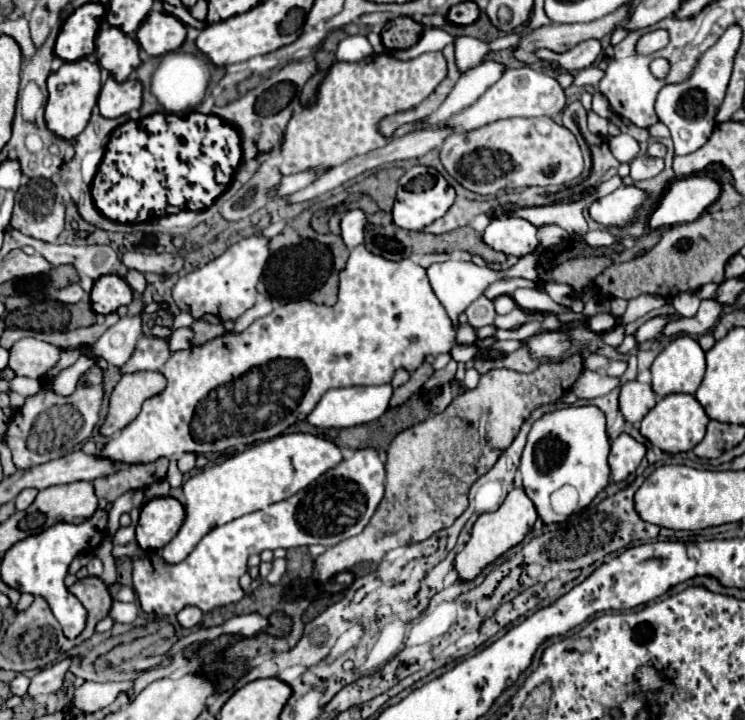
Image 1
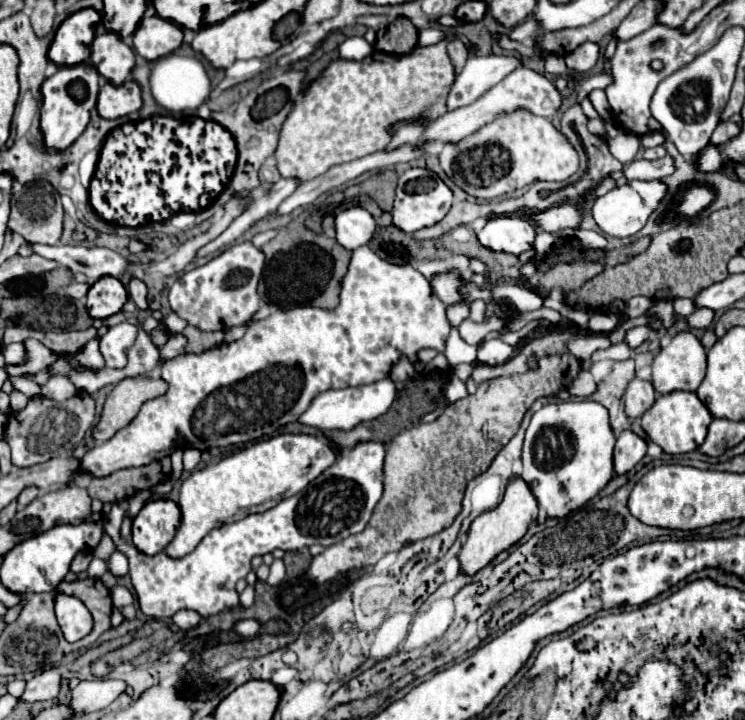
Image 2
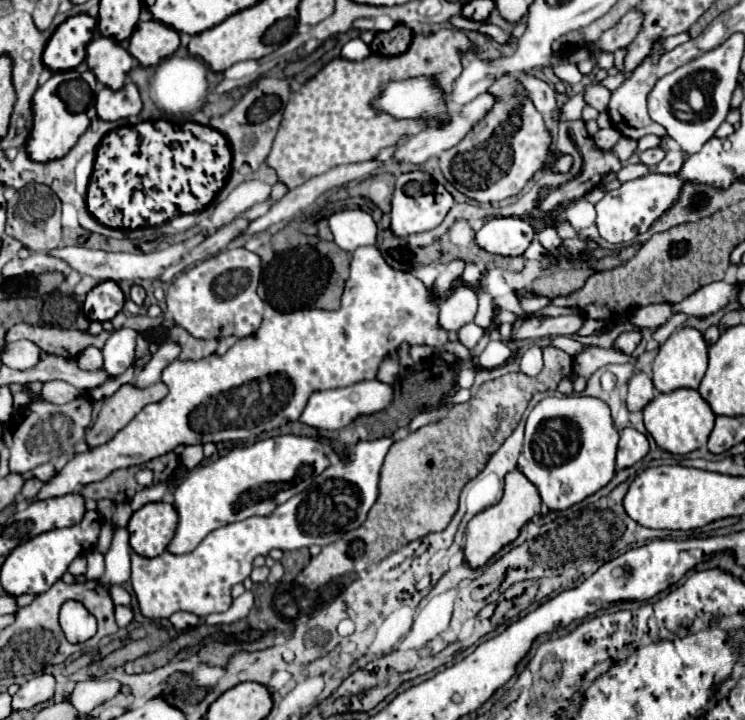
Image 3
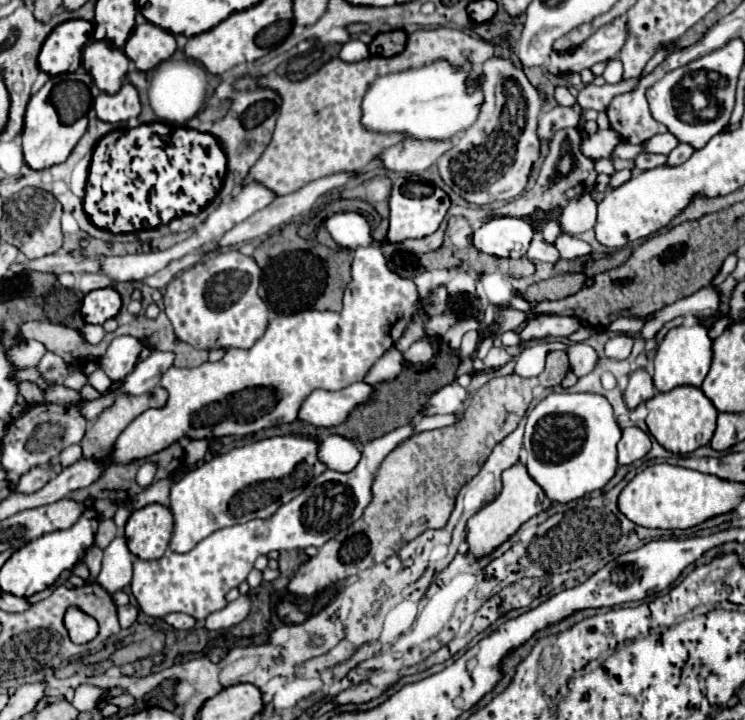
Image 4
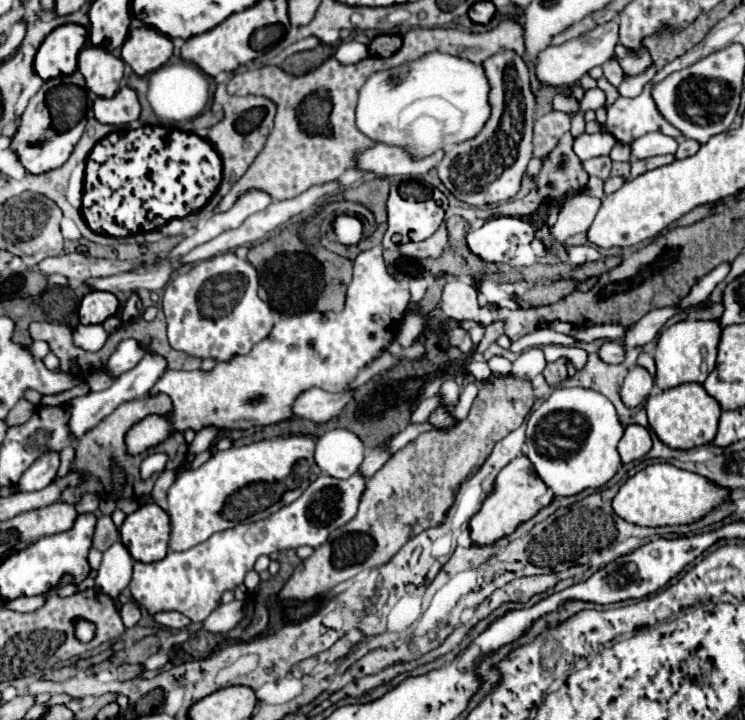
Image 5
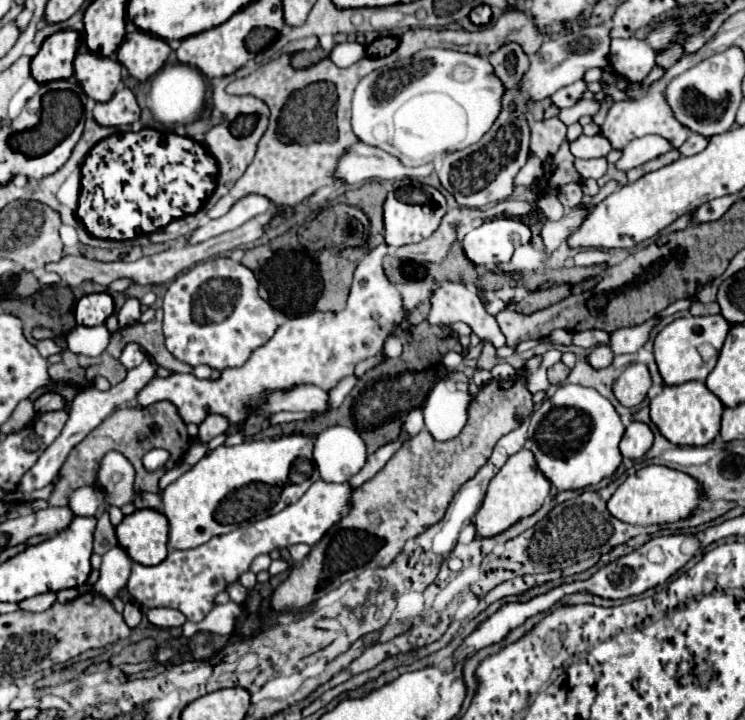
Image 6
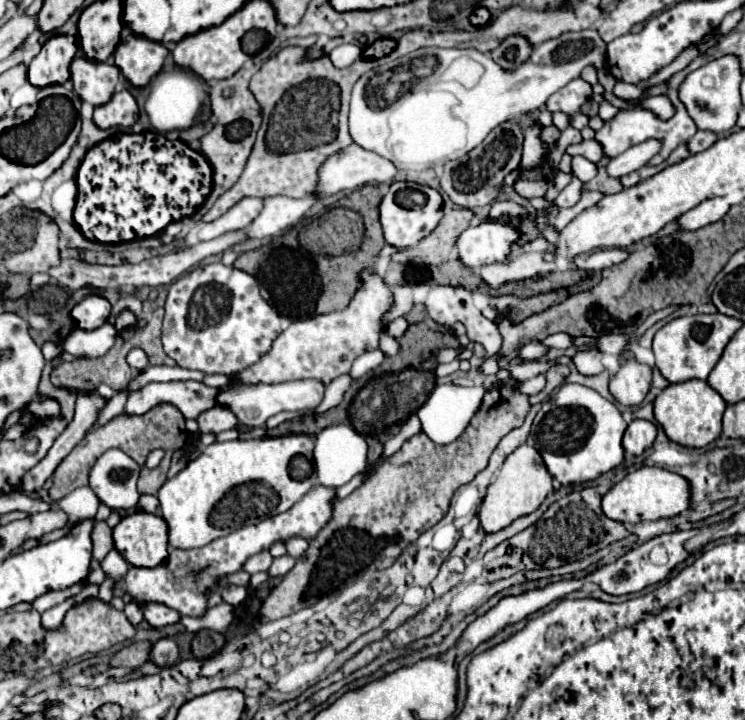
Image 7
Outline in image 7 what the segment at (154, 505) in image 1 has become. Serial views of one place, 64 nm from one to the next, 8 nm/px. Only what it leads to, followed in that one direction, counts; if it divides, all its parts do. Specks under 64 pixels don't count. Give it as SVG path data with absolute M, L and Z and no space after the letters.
M150 512L124 516L114 528L114 544L132 566L154 568L168 558L168 526Z

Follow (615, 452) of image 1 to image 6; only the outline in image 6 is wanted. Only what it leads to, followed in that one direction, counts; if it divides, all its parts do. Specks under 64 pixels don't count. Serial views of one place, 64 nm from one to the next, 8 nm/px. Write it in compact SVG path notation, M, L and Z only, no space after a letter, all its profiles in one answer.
M630 422L630 426L624 432L624 438L620 442L620 452L624 458L638 460L650 450L652 440L654 440L654 434L652 434L650 426L646 426L644 422Z

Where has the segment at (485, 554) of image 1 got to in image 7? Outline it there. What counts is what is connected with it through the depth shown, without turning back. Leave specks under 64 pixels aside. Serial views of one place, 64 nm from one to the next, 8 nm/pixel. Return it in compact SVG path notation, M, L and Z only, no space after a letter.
M522 444L518 450L514 450L504 460L496 480L490 482L490 486L488 486L488 492L486 492L480 512L478 512L482 530L488 534L498 532L500 528L506 528L508 524L512 524L516 518L534 512L546 500L550 490L552 490L552 476L548 474L540 454L532 446Z

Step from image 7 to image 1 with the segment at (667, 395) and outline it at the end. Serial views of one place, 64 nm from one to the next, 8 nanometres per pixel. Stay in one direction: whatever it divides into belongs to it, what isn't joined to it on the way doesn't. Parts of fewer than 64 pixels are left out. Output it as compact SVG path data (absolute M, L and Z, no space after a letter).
M670 394L670 396L660 398L658 404L644 416L642 426L640 426L640 434L646 440L650 440L652 446L660 448L662 452L676 454L676 452L692 450L704 438L706 424L708 424L708 416L694 396L690 396L690 394Z

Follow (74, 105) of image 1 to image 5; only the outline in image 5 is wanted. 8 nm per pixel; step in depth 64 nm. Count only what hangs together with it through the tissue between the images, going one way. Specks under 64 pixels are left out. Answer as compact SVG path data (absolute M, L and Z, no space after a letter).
M44 82L38 94L28 102L28 108L24 110L18 122L18 130L12 136L12 150L20 156L22 166L32 174L42 174L62 166L84 132L86 108L88 108L86 88L80 88L76 84L54 86L50 82Z

